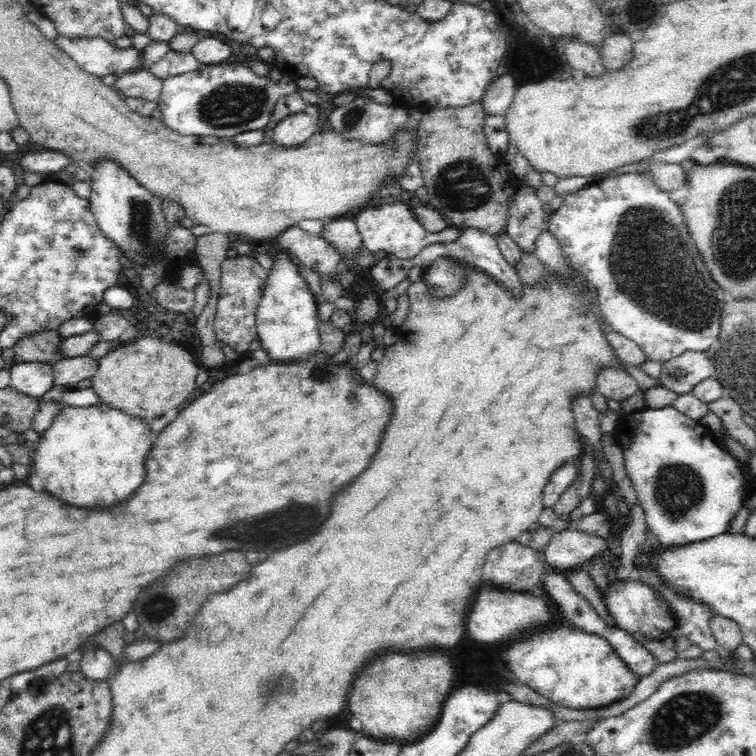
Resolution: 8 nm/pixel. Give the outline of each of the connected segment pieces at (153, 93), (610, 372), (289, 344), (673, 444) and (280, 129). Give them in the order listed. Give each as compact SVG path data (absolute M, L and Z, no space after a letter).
M140 69L118 77L112 87L124 98L141 98L157 104L163 80L154 76L151 69Z
M606 366L598 374L600 376L596 380L598 382L597 391L607 400L614 399L619 402L626 400L639 389L636 380L624 369Z
M276 252L273 267L267 273L265 289L256 312L257 338L269 361L295 361L320 351L318 306L315 295L302 277L298 264L288 252Z
M675 407L643 408L620 417L630 431L630 446L624 446L626 472L637 492L637 502L644 509L649 530L668 548L702 542L728 533L736 512L745 505L750 484L754 481L746 463L738 463L731 453L718 446L710 431Z
M306 104L298 114L288 115L273 128L273 142L294 147L304 144L313 134L320 133L320 114L316 104Z

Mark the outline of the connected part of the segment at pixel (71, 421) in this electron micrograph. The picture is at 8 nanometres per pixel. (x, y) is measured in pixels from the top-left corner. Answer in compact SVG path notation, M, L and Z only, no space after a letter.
M102 402L96 404L96 406L91 406L90 408L72 407L68 405L60 412L60 414L58 414L58 416L56 416L56 420L50 424L50 428L40 433L40 440L33 445L32 462L34 465L31 467L30 473L38 476L43 481L44 488L48 490L50 496L54 496L54 498L58 498L58 500L62 500L62 502L66 502L66 504L80 506L80 508L108 508L108 506L126 502L126 500L136 492L136 488L142 486L142 482L144 482L144 478L146 478L146 458L150 453L152 444L156 442L156 438L157 435L152 432L152 429L147 425L146 420L130 416L118 408L112 408Z

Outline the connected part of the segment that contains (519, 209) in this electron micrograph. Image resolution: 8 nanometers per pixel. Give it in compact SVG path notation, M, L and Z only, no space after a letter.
M525 182L518 185L509 205L505 232L518 244L522 252L534 252L542 226L548 220L544 204Z

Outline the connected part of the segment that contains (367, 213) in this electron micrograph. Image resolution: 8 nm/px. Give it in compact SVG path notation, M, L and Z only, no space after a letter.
M406 202L382 204L382 206L375 208L362 208L354 222L362 236L363 246L371 254L384 251L389 258L396 257L408 260L414 258L416 254L420 254L424 248L430 245L449 245L458 240L460 229L451 226L447 227L442 233L432 234L427 232L424 225L416 218L413 208L414 206L406 204Z

